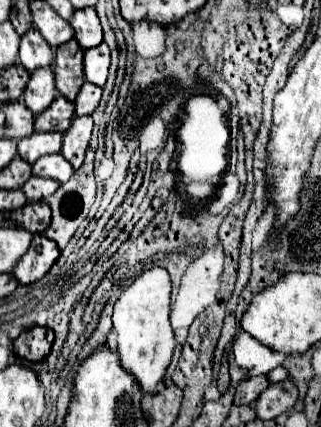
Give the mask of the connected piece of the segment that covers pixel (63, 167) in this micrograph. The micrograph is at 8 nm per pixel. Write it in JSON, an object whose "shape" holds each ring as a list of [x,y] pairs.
{"shape":[[[60,153],[42,155],[32,167],[34,167],[34,175],[56,179],[60,183],[66,183],[74,173],[74,167]]]}

